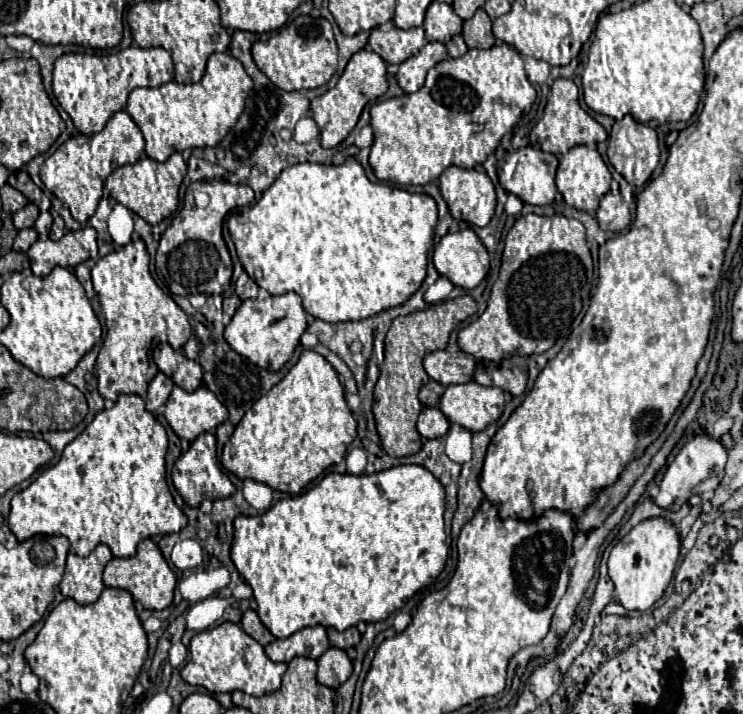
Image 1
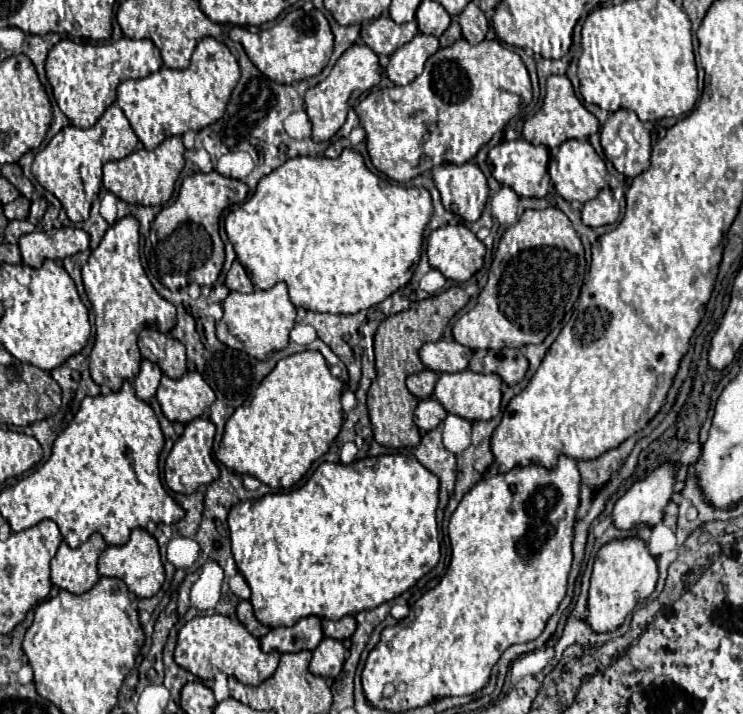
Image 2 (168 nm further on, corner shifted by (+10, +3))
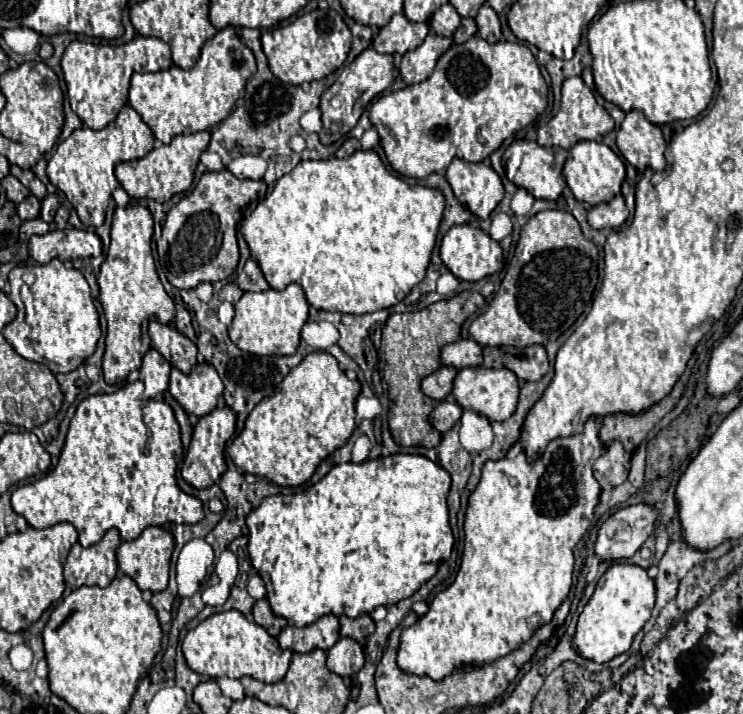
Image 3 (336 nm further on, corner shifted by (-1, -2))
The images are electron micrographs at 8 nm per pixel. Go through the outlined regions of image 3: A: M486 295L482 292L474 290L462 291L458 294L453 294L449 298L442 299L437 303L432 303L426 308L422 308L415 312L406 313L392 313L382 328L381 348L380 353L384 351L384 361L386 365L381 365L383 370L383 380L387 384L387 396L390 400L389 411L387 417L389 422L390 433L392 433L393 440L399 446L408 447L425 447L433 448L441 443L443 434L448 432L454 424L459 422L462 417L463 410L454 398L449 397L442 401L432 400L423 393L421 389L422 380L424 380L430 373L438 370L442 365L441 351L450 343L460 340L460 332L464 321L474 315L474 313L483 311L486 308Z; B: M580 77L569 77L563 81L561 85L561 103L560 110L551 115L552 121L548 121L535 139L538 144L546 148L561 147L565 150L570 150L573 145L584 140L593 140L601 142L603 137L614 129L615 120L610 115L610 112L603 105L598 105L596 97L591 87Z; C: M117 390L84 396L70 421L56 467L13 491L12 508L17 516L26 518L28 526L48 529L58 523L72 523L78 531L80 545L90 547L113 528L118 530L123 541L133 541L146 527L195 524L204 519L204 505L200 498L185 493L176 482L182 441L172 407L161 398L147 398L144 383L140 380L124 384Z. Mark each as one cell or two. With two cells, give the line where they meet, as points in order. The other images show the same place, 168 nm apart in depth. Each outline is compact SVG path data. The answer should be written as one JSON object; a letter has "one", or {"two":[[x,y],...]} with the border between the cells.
{"A":{"two":[[436,403],[429,413],[428,421],[442,434]]},"B":"one","C":"one"}

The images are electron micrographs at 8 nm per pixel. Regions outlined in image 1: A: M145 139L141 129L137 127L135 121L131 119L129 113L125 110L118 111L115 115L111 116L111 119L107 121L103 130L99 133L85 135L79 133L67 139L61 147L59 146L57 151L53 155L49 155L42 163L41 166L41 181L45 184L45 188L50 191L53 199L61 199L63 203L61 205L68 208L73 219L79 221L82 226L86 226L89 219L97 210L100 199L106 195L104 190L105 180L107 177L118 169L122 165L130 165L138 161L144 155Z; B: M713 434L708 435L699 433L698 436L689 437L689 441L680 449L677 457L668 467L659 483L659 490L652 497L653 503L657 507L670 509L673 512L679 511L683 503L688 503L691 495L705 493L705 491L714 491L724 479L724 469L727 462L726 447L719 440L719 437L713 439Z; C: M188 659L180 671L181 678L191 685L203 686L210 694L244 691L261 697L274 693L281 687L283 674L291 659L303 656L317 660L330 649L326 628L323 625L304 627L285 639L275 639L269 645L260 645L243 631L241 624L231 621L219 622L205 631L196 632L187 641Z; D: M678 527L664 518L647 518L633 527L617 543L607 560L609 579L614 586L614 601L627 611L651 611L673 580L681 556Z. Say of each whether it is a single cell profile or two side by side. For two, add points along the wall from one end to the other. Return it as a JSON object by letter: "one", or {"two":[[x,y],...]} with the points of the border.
{"A":"one","B":"one","C":{"two":[[264,646],[264,652],[272,660],[287,663]]},"D":"one"}

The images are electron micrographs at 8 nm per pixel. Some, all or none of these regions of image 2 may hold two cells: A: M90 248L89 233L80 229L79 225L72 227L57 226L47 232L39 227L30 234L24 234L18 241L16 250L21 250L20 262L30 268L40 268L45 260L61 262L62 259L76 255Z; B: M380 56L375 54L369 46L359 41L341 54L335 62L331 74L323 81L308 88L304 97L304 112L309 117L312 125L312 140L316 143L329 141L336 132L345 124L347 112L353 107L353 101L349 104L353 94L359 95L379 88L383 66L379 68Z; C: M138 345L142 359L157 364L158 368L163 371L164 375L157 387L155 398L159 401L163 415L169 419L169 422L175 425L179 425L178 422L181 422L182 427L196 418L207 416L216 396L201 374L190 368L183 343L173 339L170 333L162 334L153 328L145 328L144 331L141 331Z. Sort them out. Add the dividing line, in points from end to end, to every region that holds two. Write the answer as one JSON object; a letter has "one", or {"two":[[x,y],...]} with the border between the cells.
{"A":"one","B":"one","C":{"two":[[189,367],[181,377],[176,379],[166,374],[164,375]]}}

